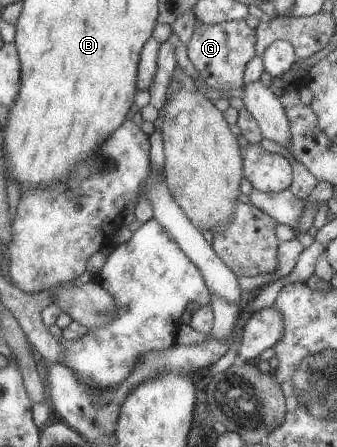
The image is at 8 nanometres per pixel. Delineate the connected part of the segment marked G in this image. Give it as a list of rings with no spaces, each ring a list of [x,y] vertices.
[[[244,19],[202,24],[195,20],[194,32],[186,44],[187,56],[201,76],[205,87],[218,92],[243,87],[242,76],[246,64],[255,56],[254,29],[248,28]]]

